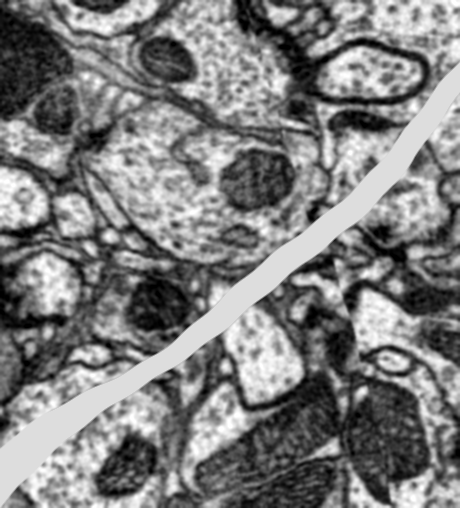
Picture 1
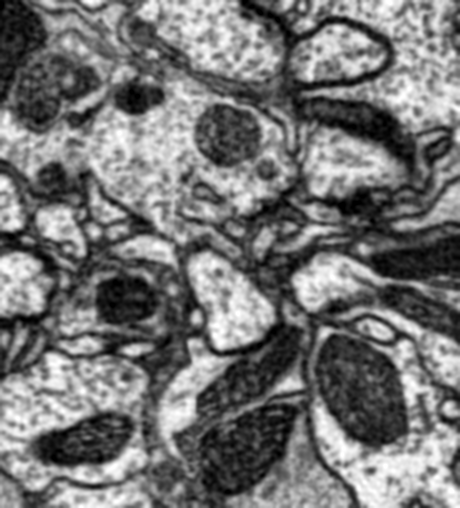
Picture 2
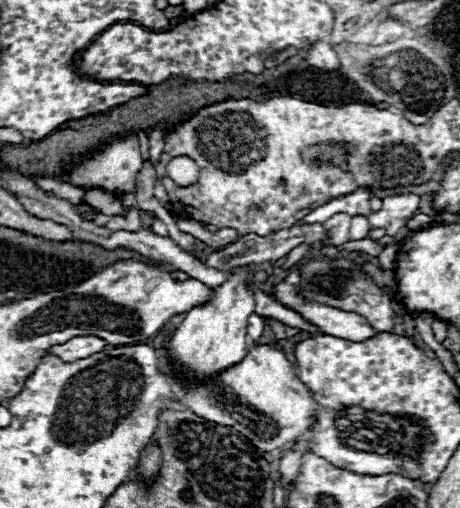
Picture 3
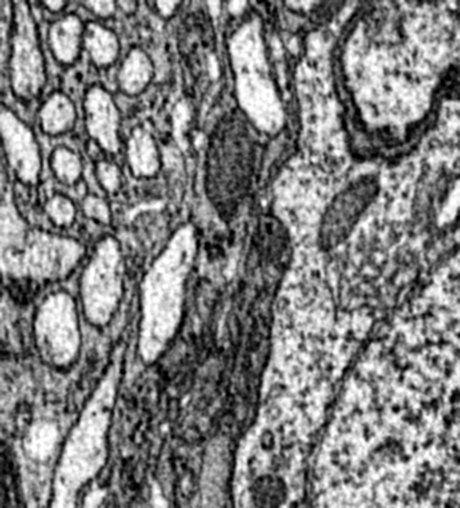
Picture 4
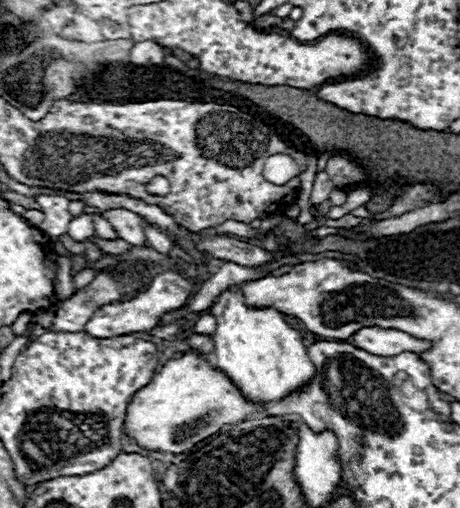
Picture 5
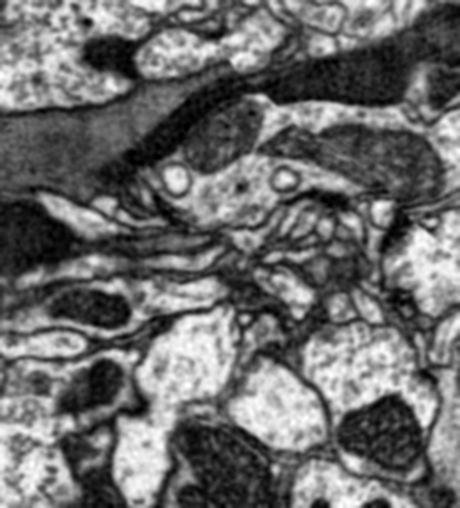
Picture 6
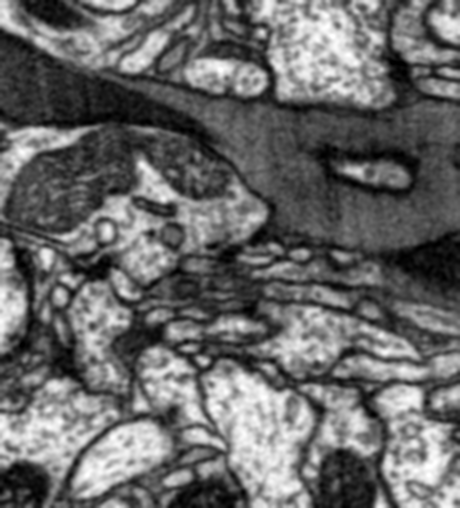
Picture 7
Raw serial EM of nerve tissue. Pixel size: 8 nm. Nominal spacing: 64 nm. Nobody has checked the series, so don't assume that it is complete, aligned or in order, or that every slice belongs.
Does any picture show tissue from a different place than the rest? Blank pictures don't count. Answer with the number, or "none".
4

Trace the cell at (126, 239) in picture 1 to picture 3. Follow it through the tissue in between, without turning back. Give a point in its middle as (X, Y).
(338, 225)

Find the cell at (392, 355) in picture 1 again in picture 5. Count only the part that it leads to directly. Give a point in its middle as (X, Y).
(375, 340)

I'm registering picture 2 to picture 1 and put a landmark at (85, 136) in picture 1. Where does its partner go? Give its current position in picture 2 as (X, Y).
(71, 121)

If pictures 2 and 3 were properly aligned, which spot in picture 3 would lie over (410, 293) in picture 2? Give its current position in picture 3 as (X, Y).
(50, 307)

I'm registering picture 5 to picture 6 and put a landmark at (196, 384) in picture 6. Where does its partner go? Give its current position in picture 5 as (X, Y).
(261, 387)

